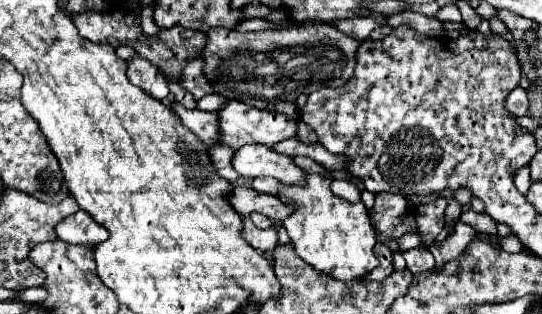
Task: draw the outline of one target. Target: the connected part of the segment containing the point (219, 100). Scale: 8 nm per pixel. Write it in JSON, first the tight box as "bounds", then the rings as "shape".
{"bounds":[197,93,227,111],"shape":[[[219,93],[205,95],[203,99],[197,101],[197,107],[203,109],[203,111],[221,111],[225,105],[227,105],[227,97],[219,95]]]}

